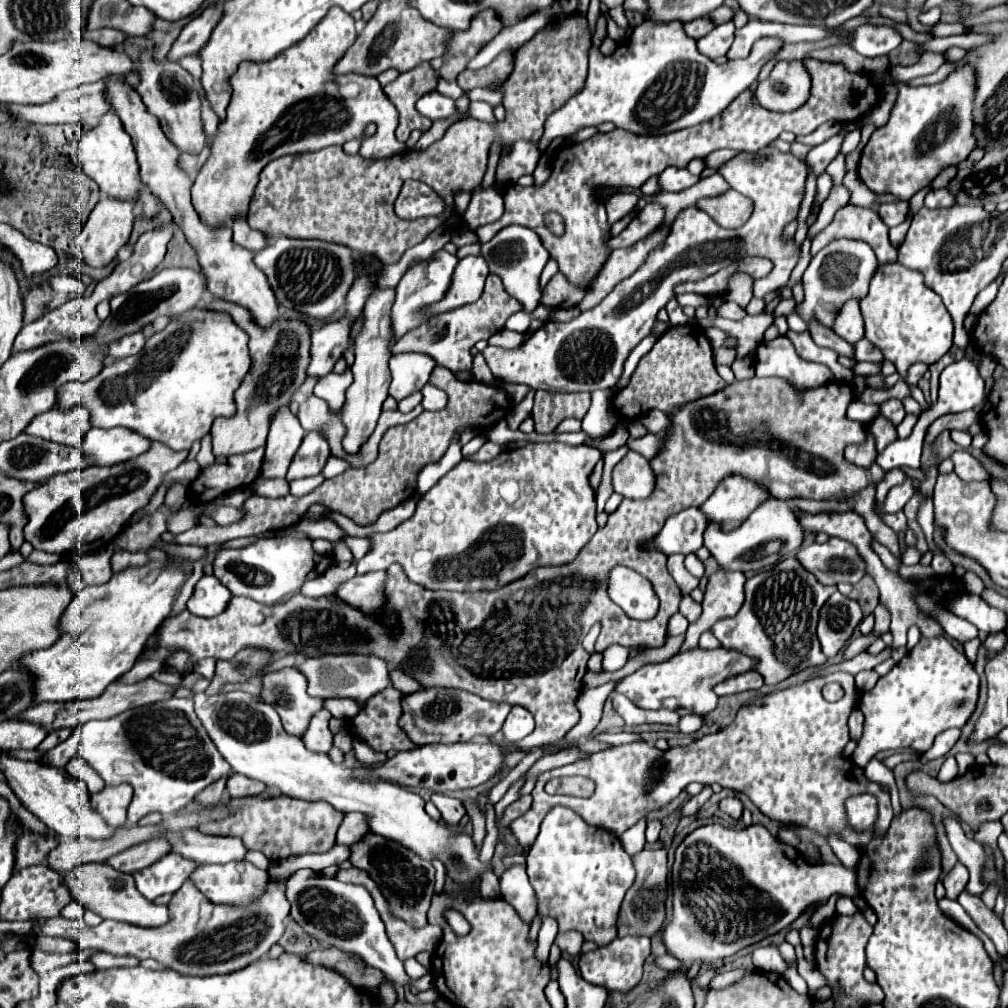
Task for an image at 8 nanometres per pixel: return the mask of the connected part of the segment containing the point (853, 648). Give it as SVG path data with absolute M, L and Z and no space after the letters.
M861 635L859 639L853 639L853 643L845 649L845 659L851 659L851 657L855 657L855 655L859 655L859 653L863 653L863 651L867 651L867 647L873 643L873 641L877 641L881 635Z

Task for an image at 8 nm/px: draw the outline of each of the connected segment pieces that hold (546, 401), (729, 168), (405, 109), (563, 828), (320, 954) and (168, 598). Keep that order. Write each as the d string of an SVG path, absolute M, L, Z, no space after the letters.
M538 390L531 412L532 419L535 419L535 431L553 433L557 429L557 425L567 417L583 419L590 407L590 401L589 392L551 395L547 391Z
M771 145L759 151L759 155L765 155L767 161L753 163L751 153L741 153L721 167L721 175L727 183L755 203L753 215L743 227L723 229L695 205L679 211L663 245L655 247L645 263L631 277L615 285L599 305L583 311L571 323L547 321L517 349L507 351L489 345L483 351L483 357L493 375L505 383L587 383L587 387L613 389L621 379L629 353L651 333L657 313L673 299L673 289L679 283L705 279L743 255L759 255L773 263L773 271L755 281L755 297L765 297L787 285L793 267L799 261L799 249L793 241L783 243L781 231L797 217L805 191L807 167L791 153L779 153Z
M421 63L415 69L401 73L393 83L385 87L387 97L399 109L399 127L395 131L399 141L405 143L413 129L427 131L431 127L431 119L421 117L421 113L415 109L415 103L425 93L437 89L437 79L439 73L429 63Z
M555 807L543 819L541 831L527 855L525 865L537 899L537 915L555 919L559 923L559 933L579 931L587 941L595 941L597 945L607 945L617 937L615 921L619 905L635 879L635 869L631 857L625 853L615 833L585 823L583 819L579 819L579 815L567 811L567 807Z
M329 947L329 949L317 949L313 953L307 955L307 959L311 963L317 963L317 965L327 965L343 975L349 977L349 981L359 987L359 989L377 989L381 985L381 981L385 979L383 977L383 971L375 969L375 967L369 967L359 955L355 953L341 953L339 949L335 947Z
M149 561L145 567L129 567L121 573L115 573L103 585L87 585L69 603L59 619L61 639L57 639L47 649L37 649L19 659L19 667L25 669L33 679L33 703L45 701L75 701L75 699L95 699L105 687L117 681L123 673L127 673L137 657L143 651L149 635L163 623L163 619L171 611L171 603L177 597L181 585L187 575L179 569L181 561L165 563L165 561Z

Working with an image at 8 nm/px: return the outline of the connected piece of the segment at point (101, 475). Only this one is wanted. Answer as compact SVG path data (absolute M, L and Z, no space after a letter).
M153 443L147 453L117 465L85 467L67 475L55 475L55 479L49 479L23 499L29 517L25 539L35 549L59 555L95 541L109 543L123 531L133 513L149 503L163 475L183 463L187 455L189 451L171 451L163 443Z

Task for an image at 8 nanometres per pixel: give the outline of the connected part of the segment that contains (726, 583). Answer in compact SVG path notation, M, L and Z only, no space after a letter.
M717 571L715 575L709 577L705 597L703 597L703 613L701 617L689 625L687 629L687 639L681 647L685 649L695 649L699 635L707 631L715 621L735 615L739 607L743 605L745 593L743 593L743 583L745 575L739 571Z

